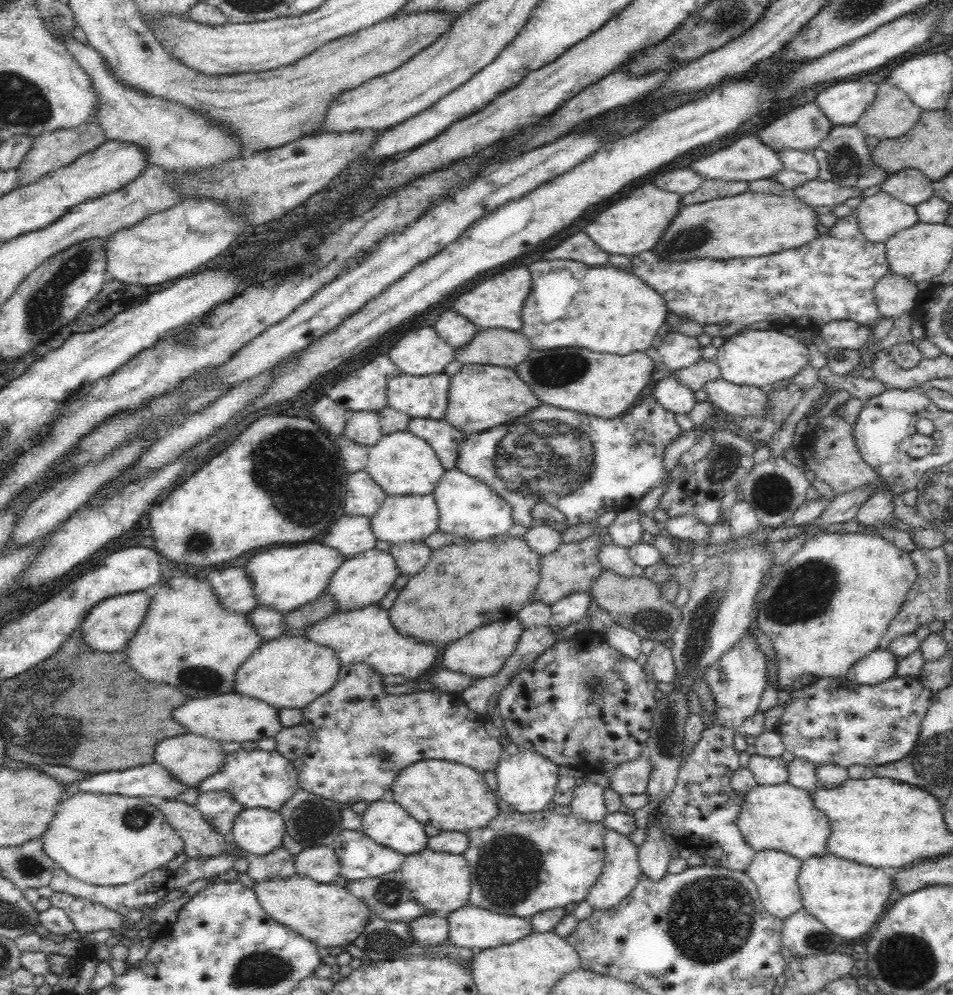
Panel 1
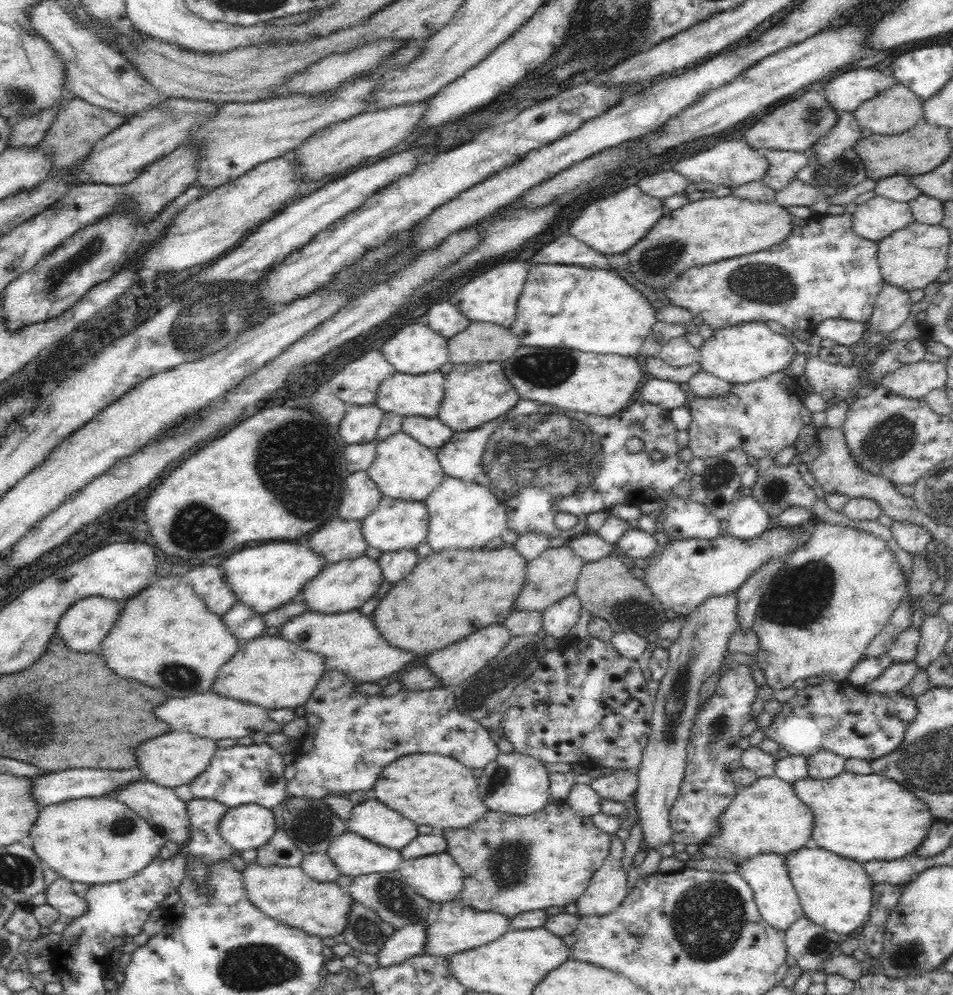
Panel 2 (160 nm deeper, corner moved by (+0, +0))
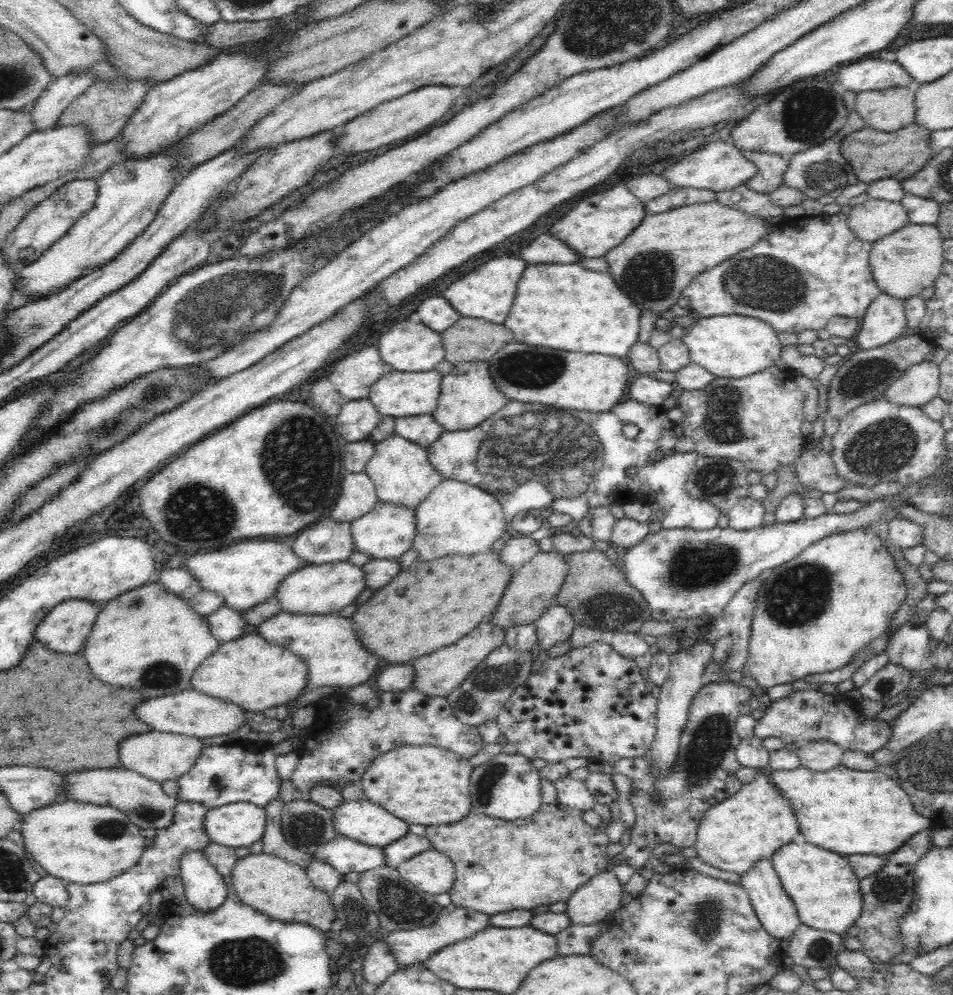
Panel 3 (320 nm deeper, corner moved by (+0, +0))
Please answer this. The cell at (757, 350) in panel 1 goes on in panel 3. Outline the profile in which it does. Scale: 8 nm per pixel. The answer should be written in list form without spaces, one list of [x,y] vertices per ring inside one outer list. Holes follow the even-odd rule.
[[[738,314],[701,316],[688,328],[684,328],[680,339],[688,347],[690,362],[722,378],[740,378],[774,365],[782,346],[777,331],[769,324],[754,317]]]

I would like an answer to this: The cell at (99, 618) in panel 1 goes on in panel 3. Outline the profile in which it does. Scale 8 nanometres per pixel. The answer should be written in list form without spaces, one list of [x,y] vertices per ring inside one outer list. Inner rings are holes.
[[[64,600],[56,604],[36,626],[34,639],[57,653],[76,653],[92,631],[101,603],[87,600]]]

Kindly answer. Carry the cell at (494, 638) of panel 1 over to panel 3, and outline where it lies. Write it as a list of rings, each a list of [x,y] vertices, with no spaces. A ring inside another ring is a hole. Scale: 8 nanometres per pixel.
[[[487,620],[480,622],[466,636],[452,646],[430,652],[428,656],[420,656],[414,660],[414,682],[412,689],[428,696],[447,697],[460,683],[496,648],[505,642],[505,632]]]

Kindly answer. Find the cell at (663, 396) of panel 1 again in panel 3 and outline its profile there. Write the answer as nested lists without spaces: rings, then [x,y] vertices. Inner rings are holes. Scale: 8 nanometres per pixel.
[[[639,375],[634,381],[629,382],[627,388],[631,399],[648,406],[662,406],[666,398],[672,394],[670,383],[647,375]]]

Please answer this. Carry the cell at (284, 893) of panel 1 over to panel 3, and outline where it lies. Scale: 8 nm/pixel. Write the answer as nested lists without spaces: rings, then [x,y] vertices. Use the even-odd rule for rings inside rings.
[[[264,851],[248,854],[232,866],[232,886],[238,898],[274,920],[302,922],[319,931],[330,930],[336,917],[330,895],[310,883],[305,868]]]

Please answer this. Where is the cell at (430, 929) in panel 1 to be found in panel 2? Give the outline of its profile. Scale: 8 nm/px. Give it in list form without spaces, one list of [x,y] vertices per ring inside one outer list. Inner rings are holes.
[[[428,922],[409,924],[399,929],[394,929],[392,936],[382,944],[382,948],[375,953],[378,957],[378,968],[390,968],[421,955],[424,946],[424,928]]]

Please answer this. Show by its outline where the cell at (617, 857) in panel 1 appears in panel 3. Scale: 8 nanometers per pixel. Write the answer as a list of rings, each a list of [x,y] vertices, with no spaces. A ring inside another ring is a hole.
[[[611,870],[593,876],[576,888],[565,902],[565,913],[572,924],[594,924],[606,921],[611,912],[620,908],[622,884]]]

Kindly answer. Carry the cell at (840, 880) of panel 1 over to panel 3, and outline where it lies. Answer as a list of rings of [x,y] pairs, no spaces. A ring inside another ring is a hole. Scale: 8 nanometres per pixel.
[[[799,838],[776,848],[770,861],[784,891],[796,907],[800,924],[845,936],[848,927],[858,919],[862,910],[859,878],[850,863],[840,854]]]

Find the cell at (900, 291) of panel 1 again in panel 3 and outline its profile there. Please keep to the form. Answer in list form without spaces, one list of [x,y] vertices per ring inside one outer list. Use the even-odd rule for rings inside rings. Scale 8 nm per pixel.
[[[882,293],[870,303],[856,337],[862,350],[878,348],[908,332],[902,304],[902,300]]]

